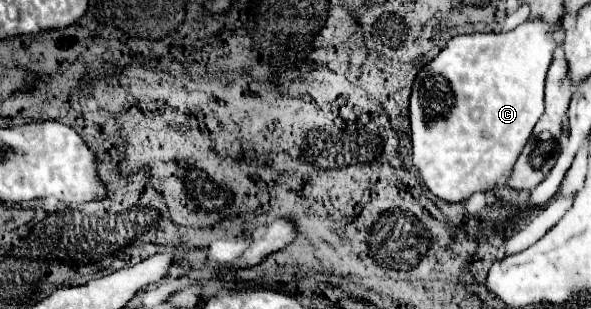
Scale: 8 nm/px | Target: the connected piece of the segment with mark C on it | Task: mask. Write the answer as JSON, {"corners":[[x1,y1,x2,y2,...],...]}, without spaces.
{"corners":[[533,21,533,23,523,23,519,27,515,27,513,31,507,33,471,33,471,35,455,35,447,41,447,45,439,51,439,55,429,61,425,67,419,69,413,87,411,87,411,99,409,99,409,119,411,119,411,141,413,141,413,167,419,171,423,183,427,185,427,189,439,197,441,201,447,203,461,203,463,199,471,197,473,193,487,193,493,191,497,185,501,185,503,181,507,181,513,173,513,167,535,127,535,123,539,121,539,117,543,115,543,85,545,85,545,73,547,67,551,63,553,51,557,47,559,39,555,35,555,29,549,27,547,23,541,21]]}

